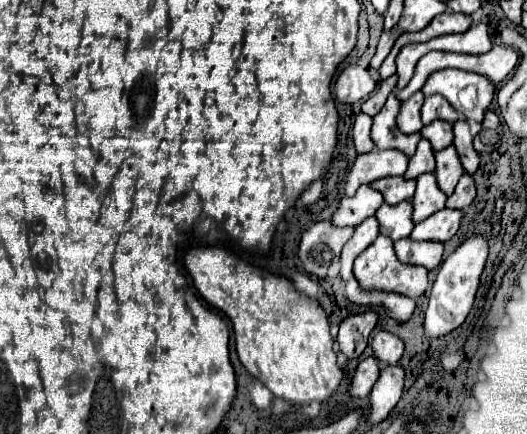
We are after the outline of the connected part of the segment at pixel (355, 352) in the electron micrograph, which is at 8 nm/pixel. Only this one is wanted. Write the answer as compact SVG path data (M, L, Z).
M370 311L344 319L338 331L340 353L344 353L348 359L358 359L366 349L368 335L376 327L376 321L378 321L378 315Z

